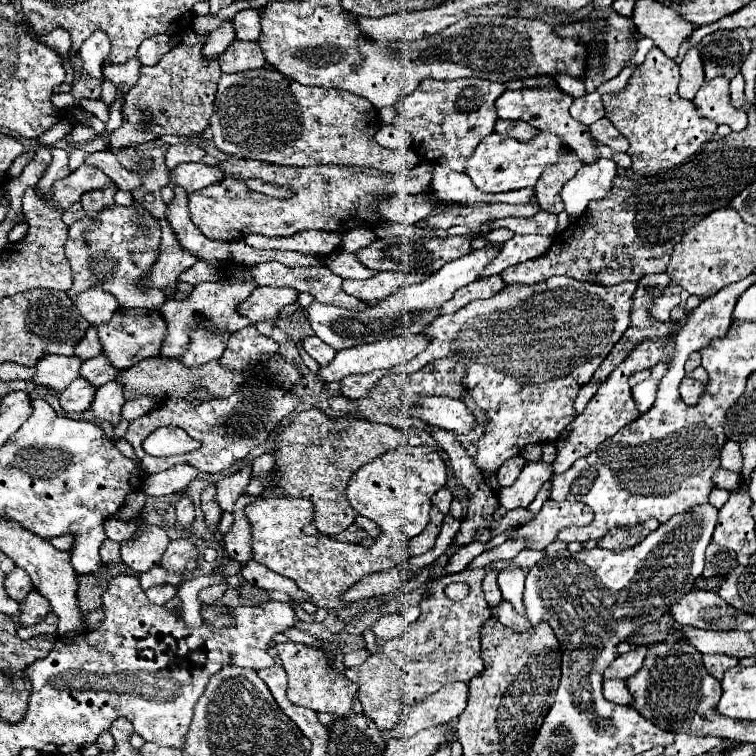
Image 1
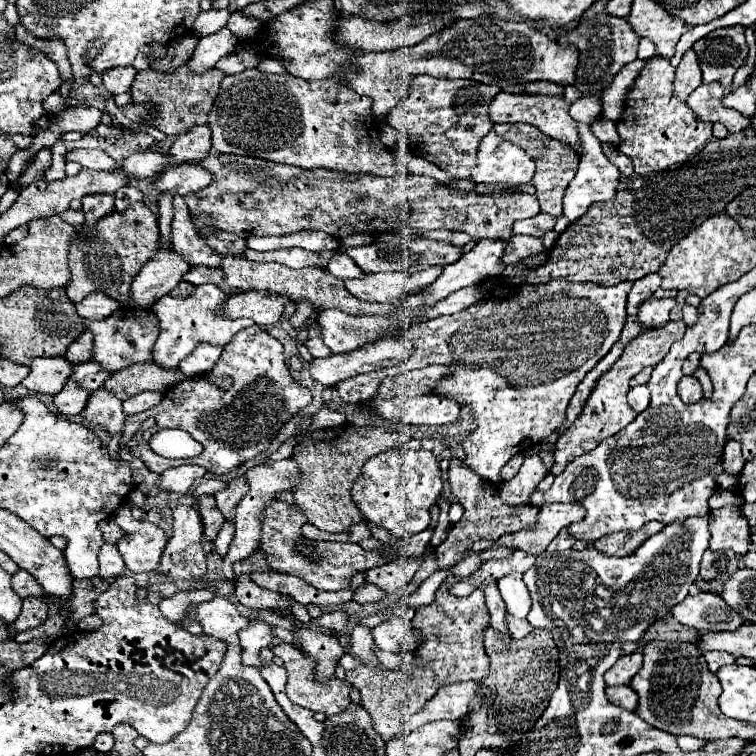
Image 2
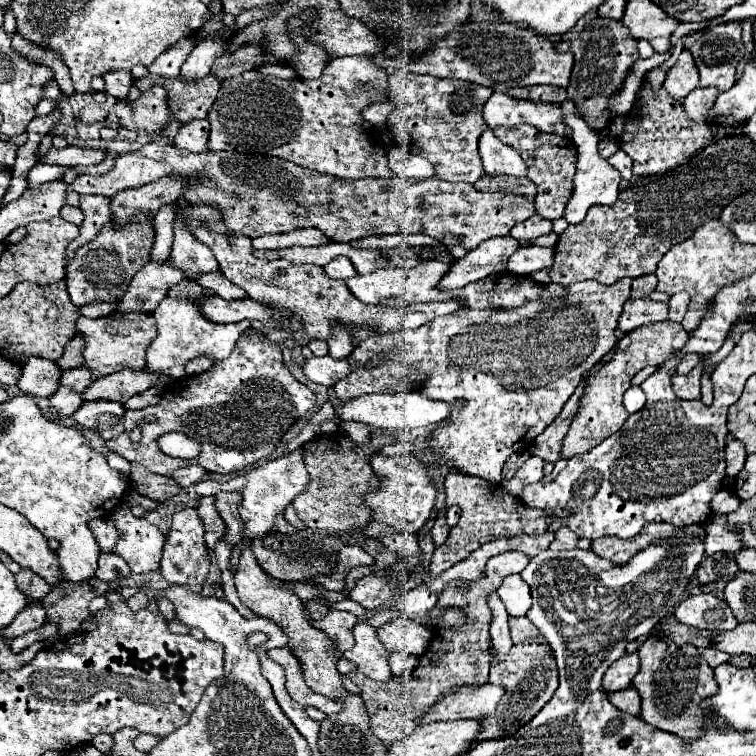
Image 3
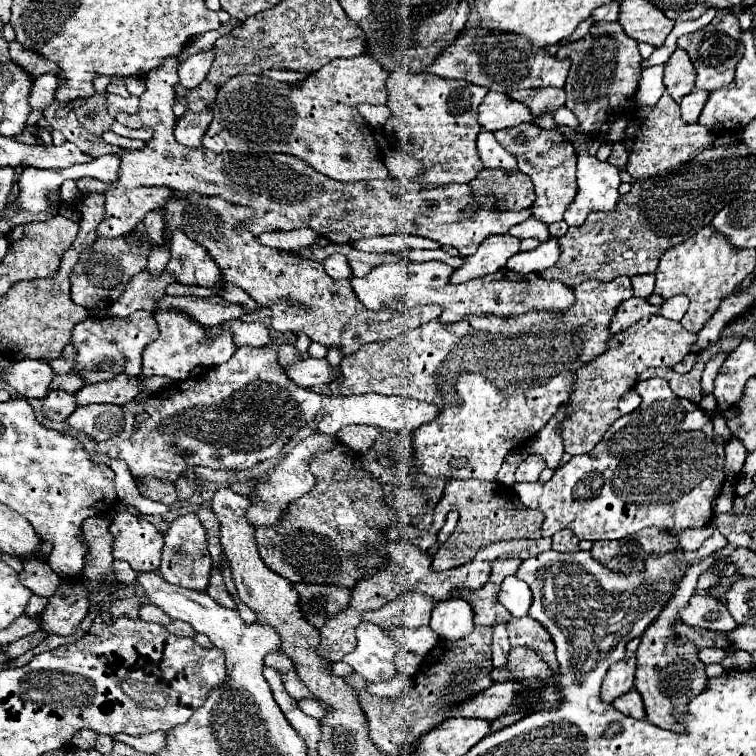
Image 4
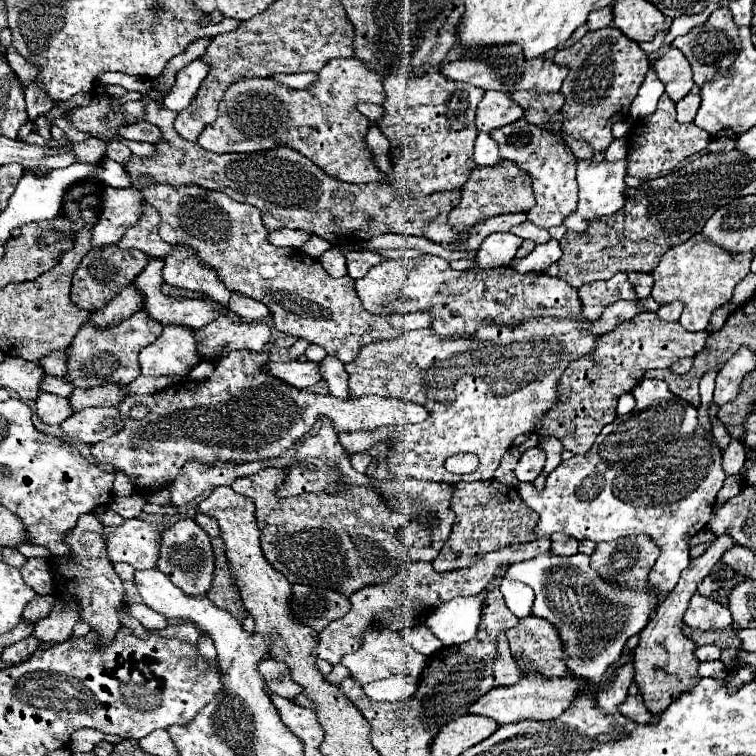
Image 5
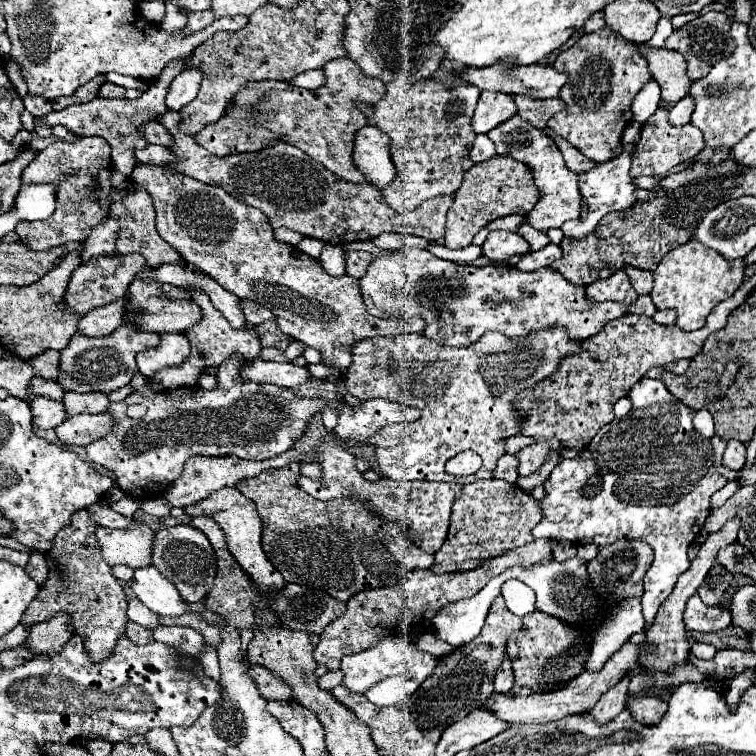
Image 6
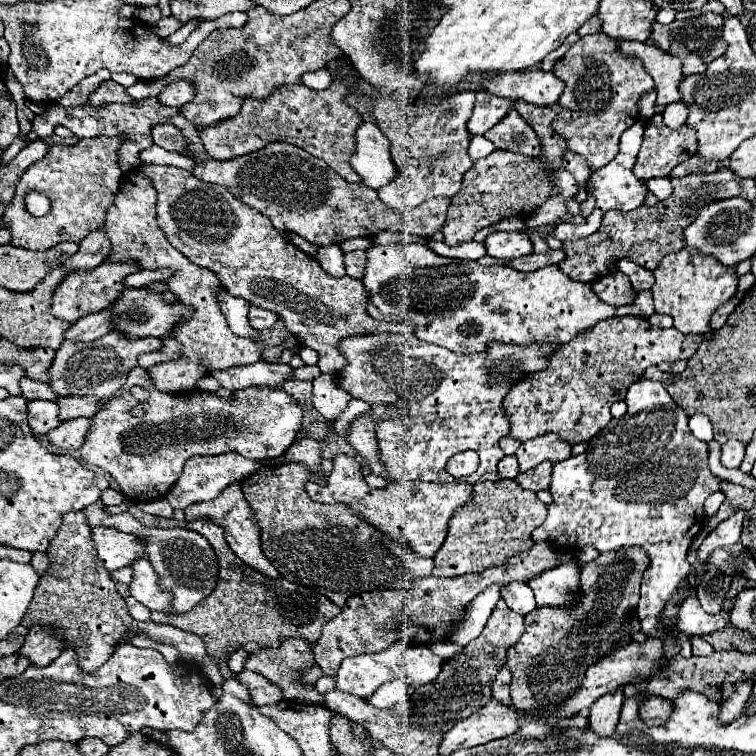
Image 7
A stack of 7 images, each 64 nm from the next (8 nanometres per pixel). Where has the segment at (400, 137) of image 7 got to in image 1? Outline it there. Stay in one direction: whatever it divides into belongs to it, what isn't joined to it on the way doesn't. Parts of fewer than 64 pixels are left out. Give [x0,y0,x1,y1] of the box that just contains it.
[394,78,504,172]

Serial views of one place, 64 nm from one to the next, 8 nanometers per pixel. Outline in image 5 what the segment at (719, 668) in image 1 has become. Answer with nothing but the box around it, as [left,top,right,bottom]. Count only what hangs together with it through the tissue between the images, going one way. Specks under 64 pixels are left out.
[696,646,722,662]

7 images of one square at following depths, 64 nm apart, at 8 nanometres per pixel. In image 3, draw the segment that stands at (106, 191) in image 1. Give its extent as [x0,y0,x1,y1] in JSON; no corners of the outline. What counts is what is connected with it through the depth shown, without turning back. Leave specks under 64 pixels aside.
[66,196,112,258]

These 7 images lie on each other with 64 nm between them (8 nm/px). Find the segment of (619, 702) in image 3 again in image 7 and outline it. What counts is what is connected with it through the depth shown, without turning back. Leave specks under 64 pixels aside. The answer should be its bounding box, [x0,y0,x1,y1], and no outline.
[640,696,672,726]

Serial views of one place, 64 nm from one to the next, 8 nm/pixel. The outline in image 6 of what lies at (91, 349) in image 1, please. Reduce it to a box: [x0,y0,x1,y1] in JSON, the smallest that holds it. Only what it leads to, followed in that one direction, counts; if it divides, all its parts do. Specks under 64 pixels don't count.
[28,350,60,380]

